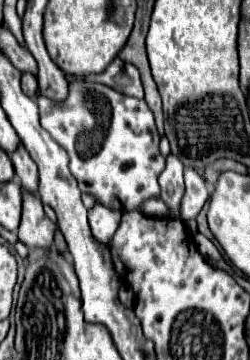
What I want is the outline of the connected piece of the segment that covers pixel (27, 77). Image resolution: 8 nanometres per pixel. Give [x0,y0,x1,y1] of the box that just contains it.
[22,73,38,97]

